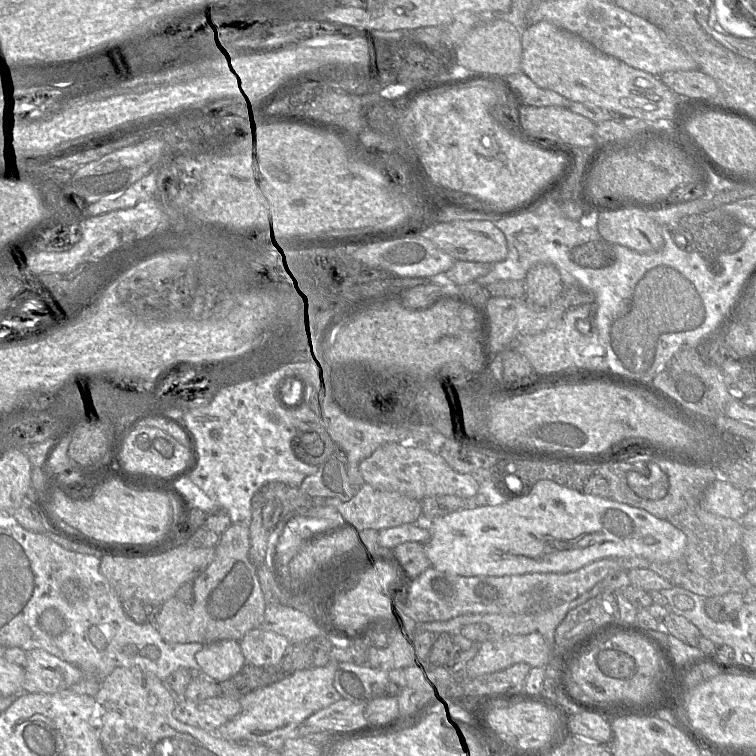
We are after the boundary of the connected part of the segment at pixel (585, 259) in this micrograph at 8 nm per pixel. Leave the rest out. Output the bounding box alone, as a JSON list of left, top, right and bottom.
[571,238,614,268]

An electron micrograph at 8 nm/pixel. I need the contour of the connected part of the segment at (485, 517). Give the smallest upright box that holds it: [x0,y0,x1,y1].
[426,480,687,577]

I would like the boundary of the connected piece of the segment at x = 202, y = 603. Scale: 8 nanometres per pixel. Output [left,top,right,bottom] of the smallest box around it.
[155,524,266,644]

